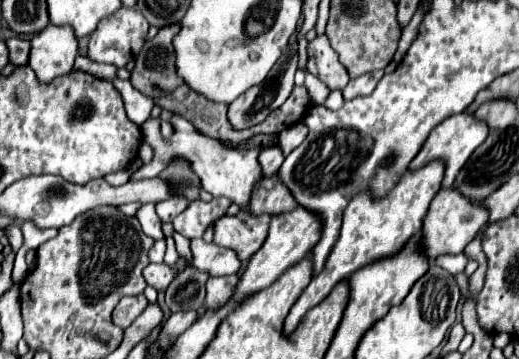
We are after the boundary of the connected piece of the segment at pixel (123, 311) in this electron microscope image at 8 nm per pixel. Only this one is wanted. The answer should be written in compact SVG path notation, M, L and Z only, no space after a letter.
M143 294L121 298L121 302L117 304L117 308L113 310L113 324L125 330L127 326L131 326L131 322L133 322L145 308L147 308L147 298L145 298Z

